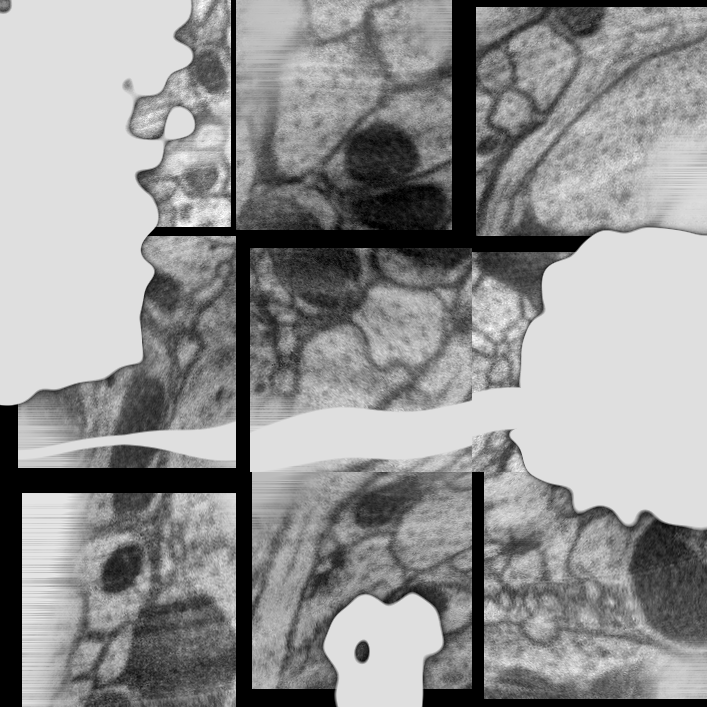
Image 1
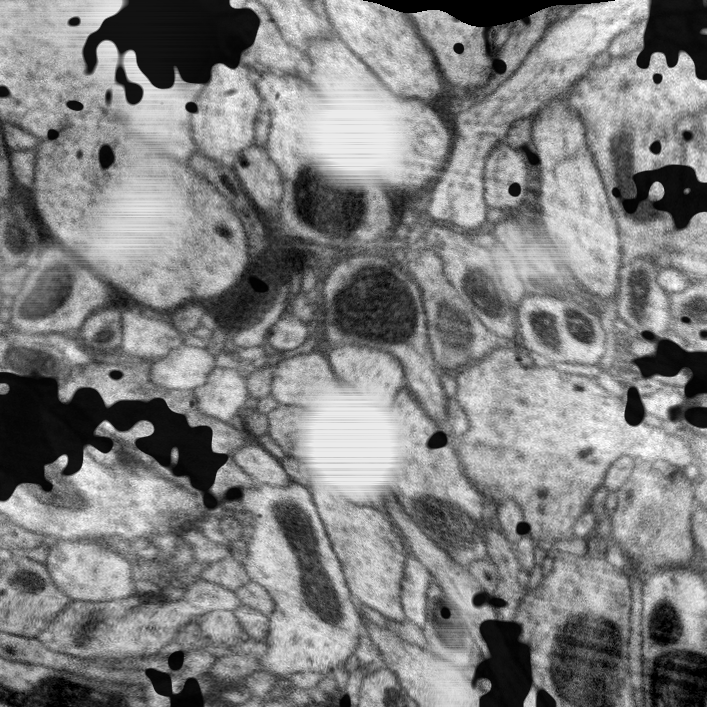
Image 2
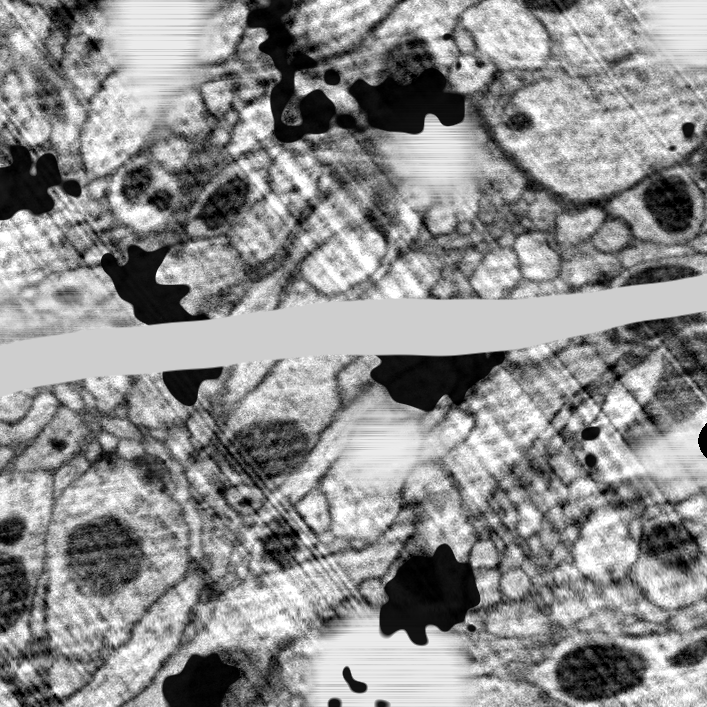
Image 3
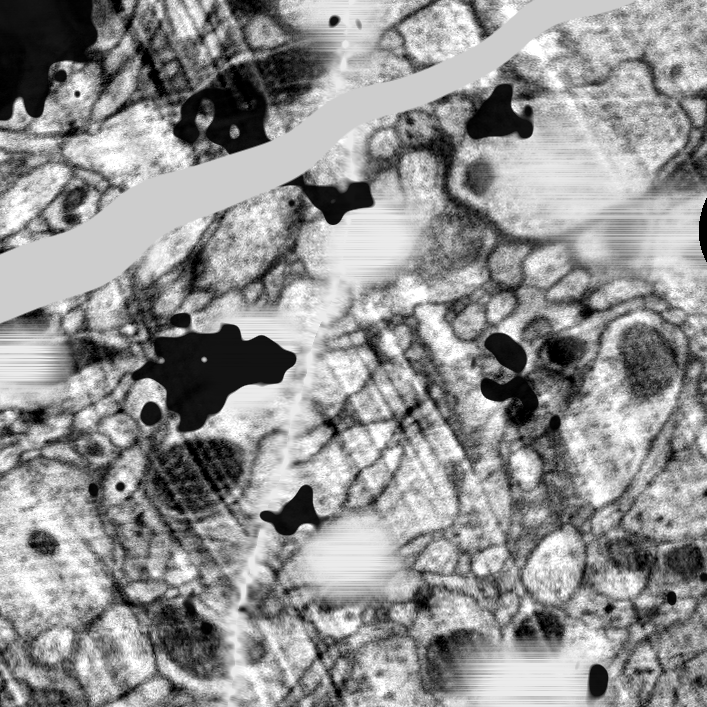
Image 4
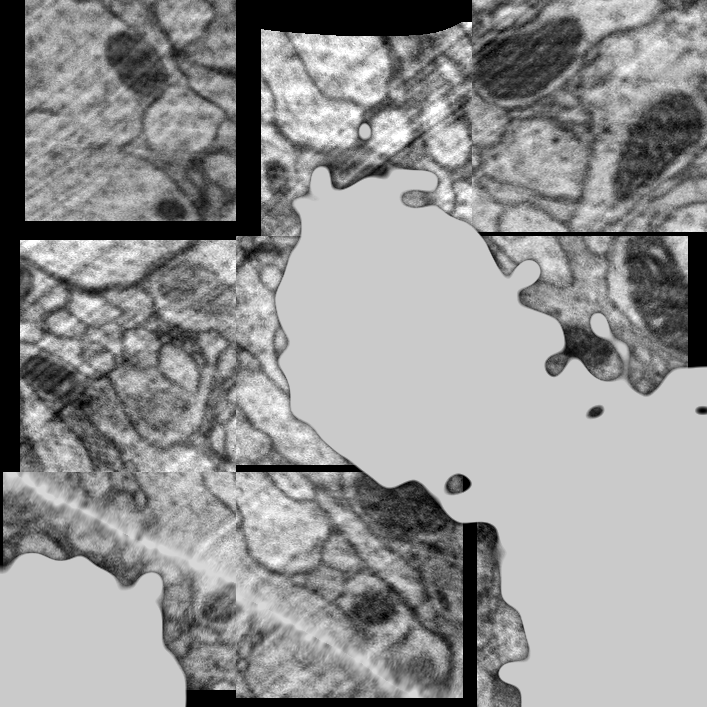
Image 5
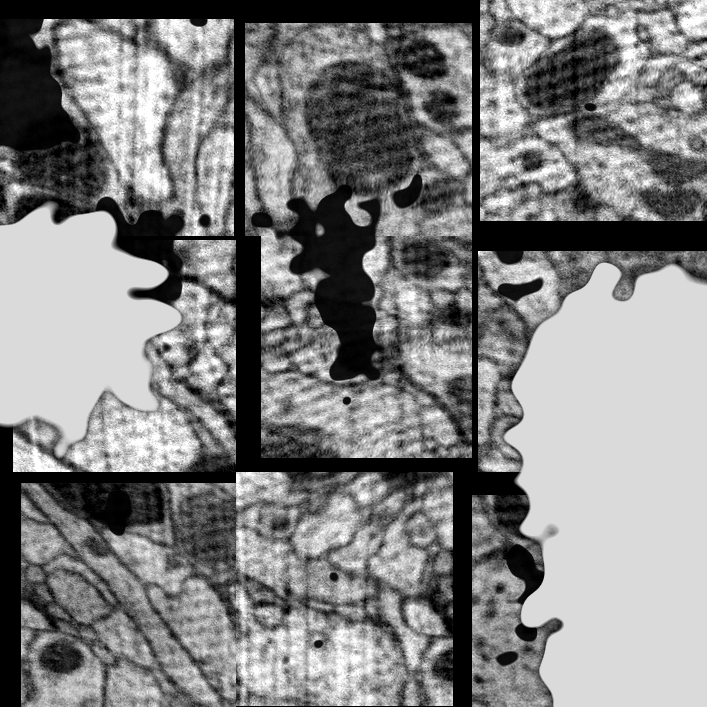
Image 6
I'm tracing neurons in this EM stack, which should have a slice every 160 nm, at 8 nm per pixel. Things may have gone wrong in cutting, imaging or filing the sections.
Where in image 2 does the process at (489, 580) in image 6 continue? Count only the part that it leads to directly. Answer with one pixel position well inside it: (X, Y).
(545, 429)

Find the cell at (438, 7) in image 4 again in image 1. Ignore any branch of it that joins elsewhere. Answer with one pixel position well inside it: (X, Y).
(544, 64)

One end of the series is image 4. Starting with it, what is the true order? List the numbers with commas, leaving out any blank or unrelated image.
4, 5, 3, 2, 6, 1

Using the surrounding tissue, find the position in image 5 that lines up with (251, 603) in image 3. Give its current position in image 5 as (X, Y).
(404, 663)

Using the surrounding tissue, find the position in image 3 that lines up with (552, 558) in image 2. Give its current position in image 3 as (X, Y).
(156, 476)

